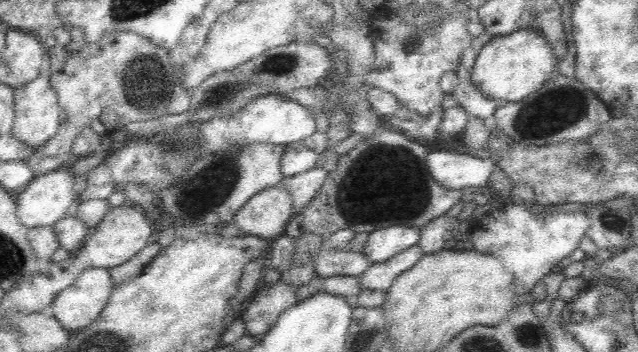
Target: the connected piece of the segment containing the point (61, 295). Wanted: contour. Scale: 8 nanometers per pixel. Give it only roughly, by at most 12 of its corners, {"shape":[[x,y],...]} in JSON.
{"shape":[[108,269],[82,270],[55,295],[68,332],[86,329],[107,304]]}

